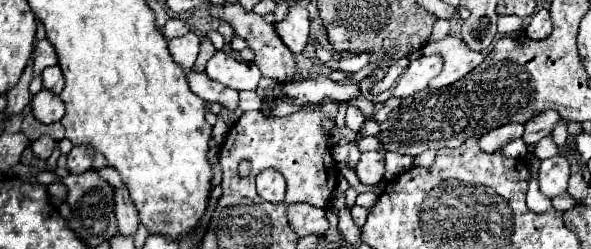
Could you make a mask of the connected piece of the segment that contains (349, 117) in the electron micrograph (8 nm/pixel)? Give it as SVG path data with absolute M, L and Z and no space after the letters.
M348 106L348 110L346 110L346 128L350 128L352 132L358 132L360 126L362 126L362 120L364 120L362 112L356 106Z

